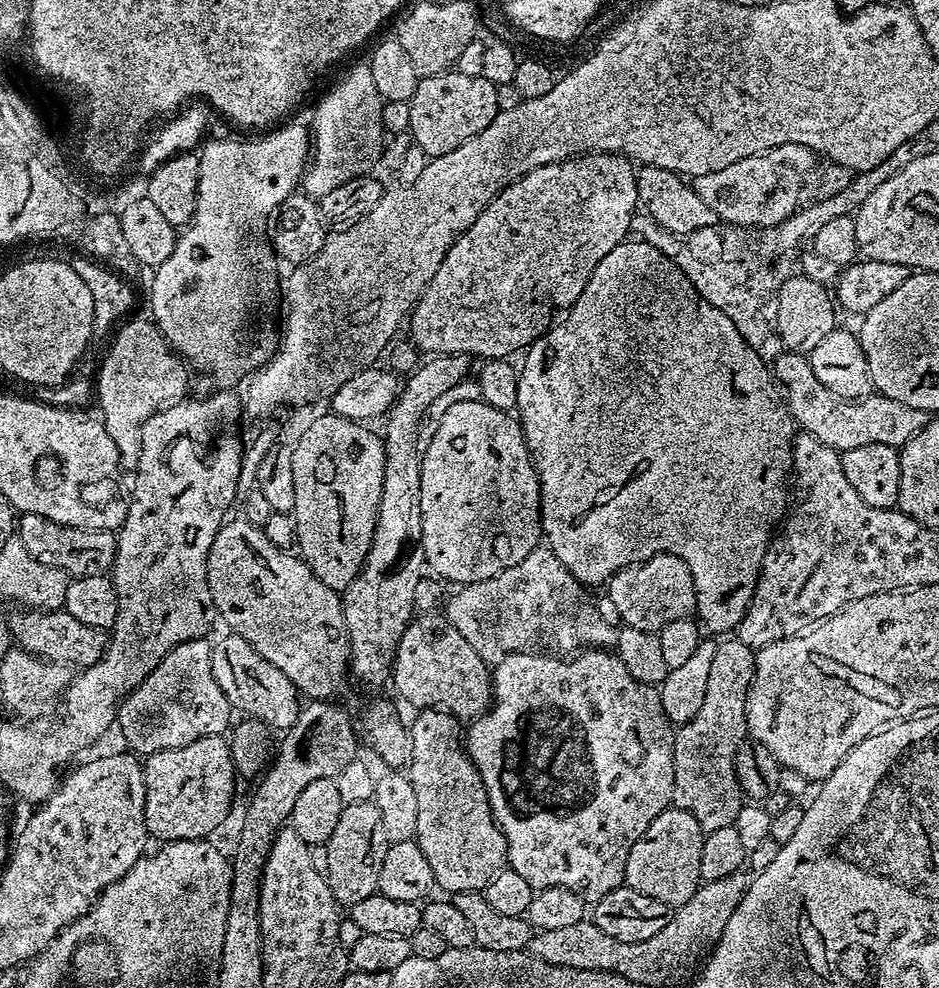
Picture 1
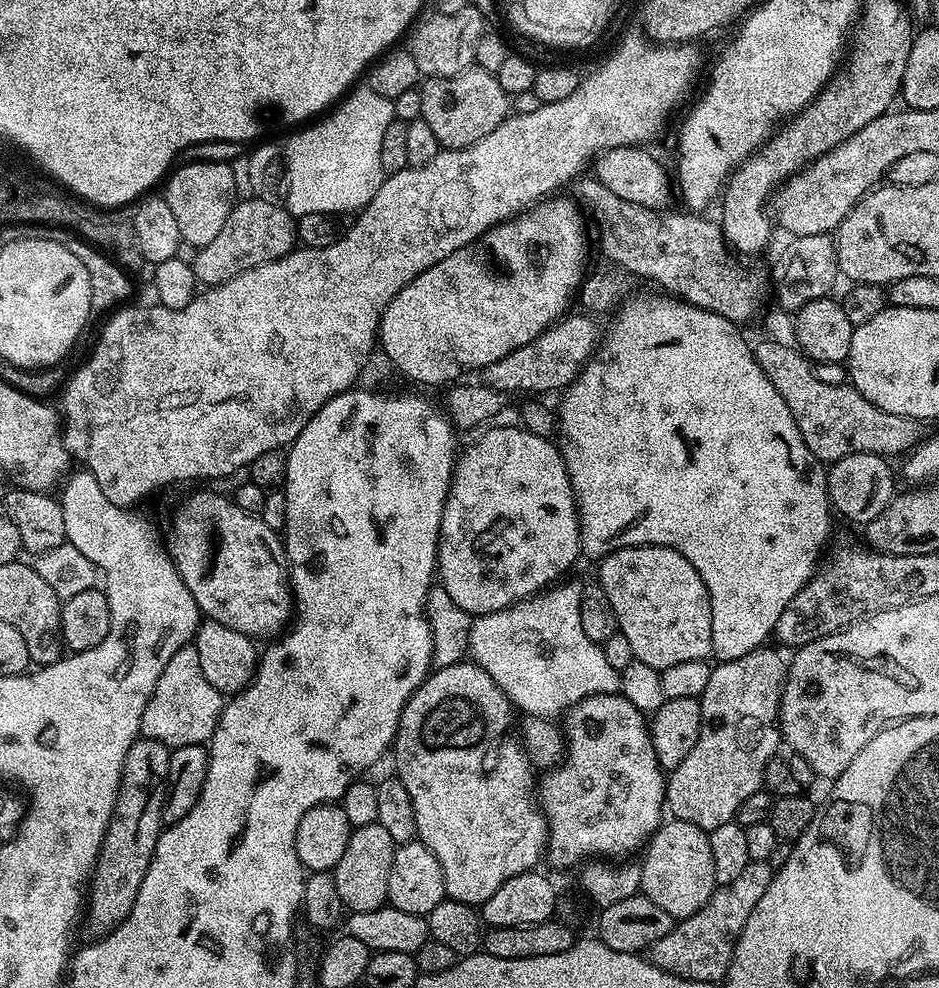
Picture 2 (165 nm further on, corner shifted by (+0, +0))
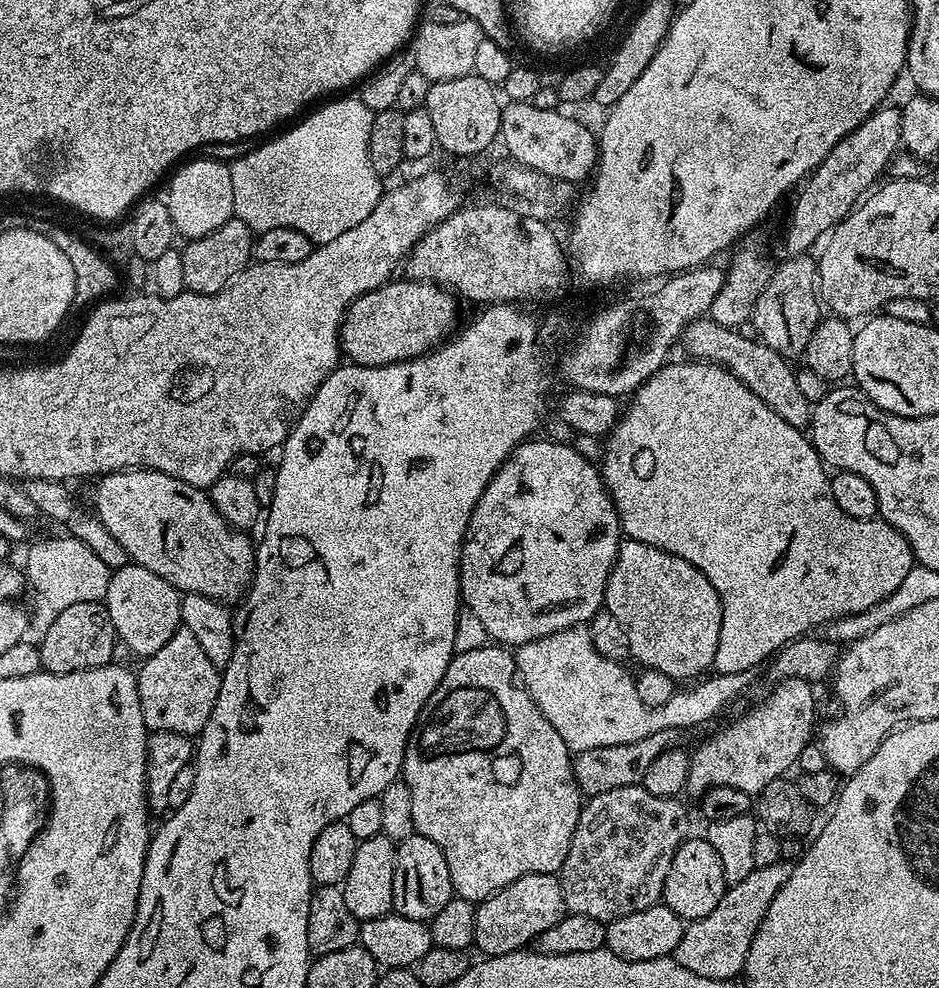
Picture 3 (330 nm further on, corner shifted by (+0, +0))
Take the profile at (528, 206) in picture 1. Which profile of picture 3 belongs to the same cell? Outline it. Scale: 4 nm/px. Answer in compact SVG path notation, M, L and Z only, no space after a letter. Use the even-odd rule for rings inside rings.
M393 279L348 305L340 323L340 347L351 363L362 368L377 368L400 360L414 360L449 339L456 320L449 293L428 280L403 279Z

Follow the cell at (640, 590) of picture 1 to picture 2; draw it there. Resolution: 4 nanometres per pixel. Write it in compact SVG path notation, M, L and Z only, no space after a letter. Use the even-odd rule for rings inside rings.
M640 545L609 552L599 564L598 583L606 592L614 610L618 630L630 641L635 660L663 672L676 664L706 660L711 655L713 616L709 592L701 575L694 570L692 563L687 562L684 555L660 545Z

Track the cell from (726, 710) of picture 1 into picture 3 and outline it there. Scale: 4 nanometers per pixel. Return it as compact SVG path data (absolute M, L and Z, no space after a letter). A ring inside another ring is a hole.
M780 680L777 688L761 704L741 714L737 720L720 728L709 740L704 740L690 756L687 795L699 798L714 786L730 786L749 794L758 794L770 782L781 779L788 767L799 761L802 750L813 739L812 723L816 720L816 700L812 697L813 685L807 680Z

